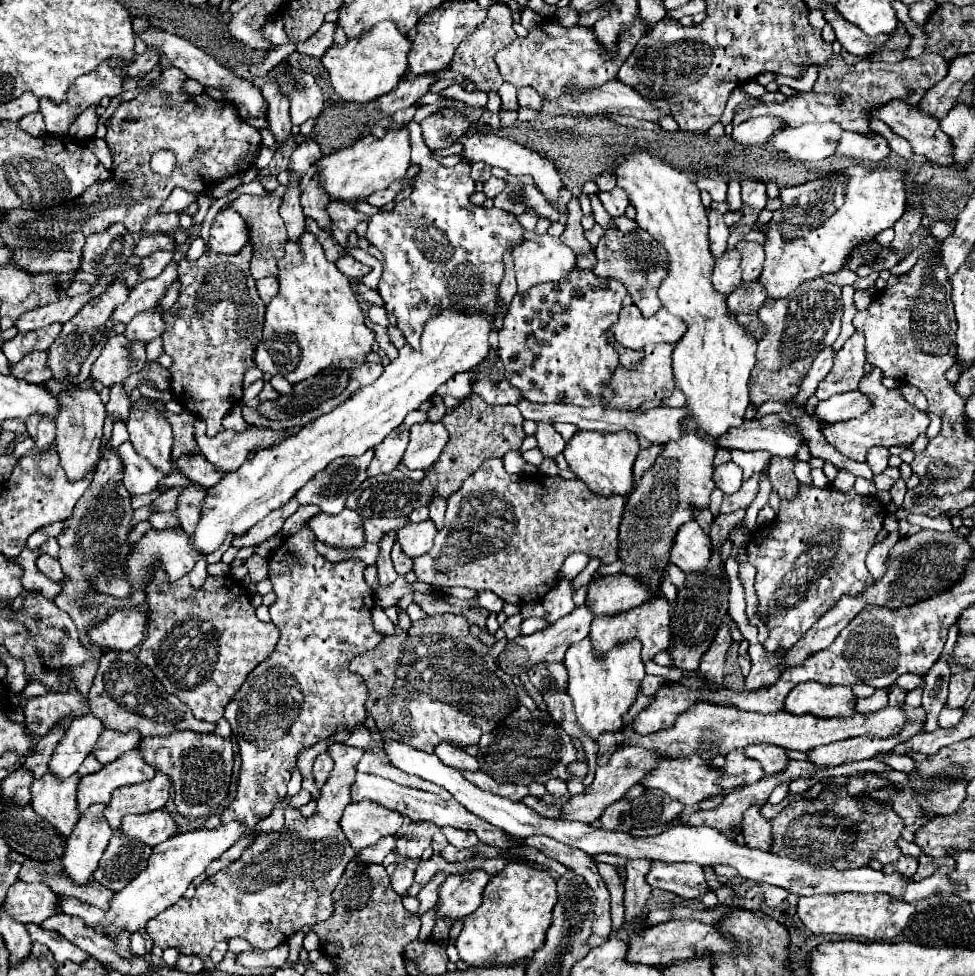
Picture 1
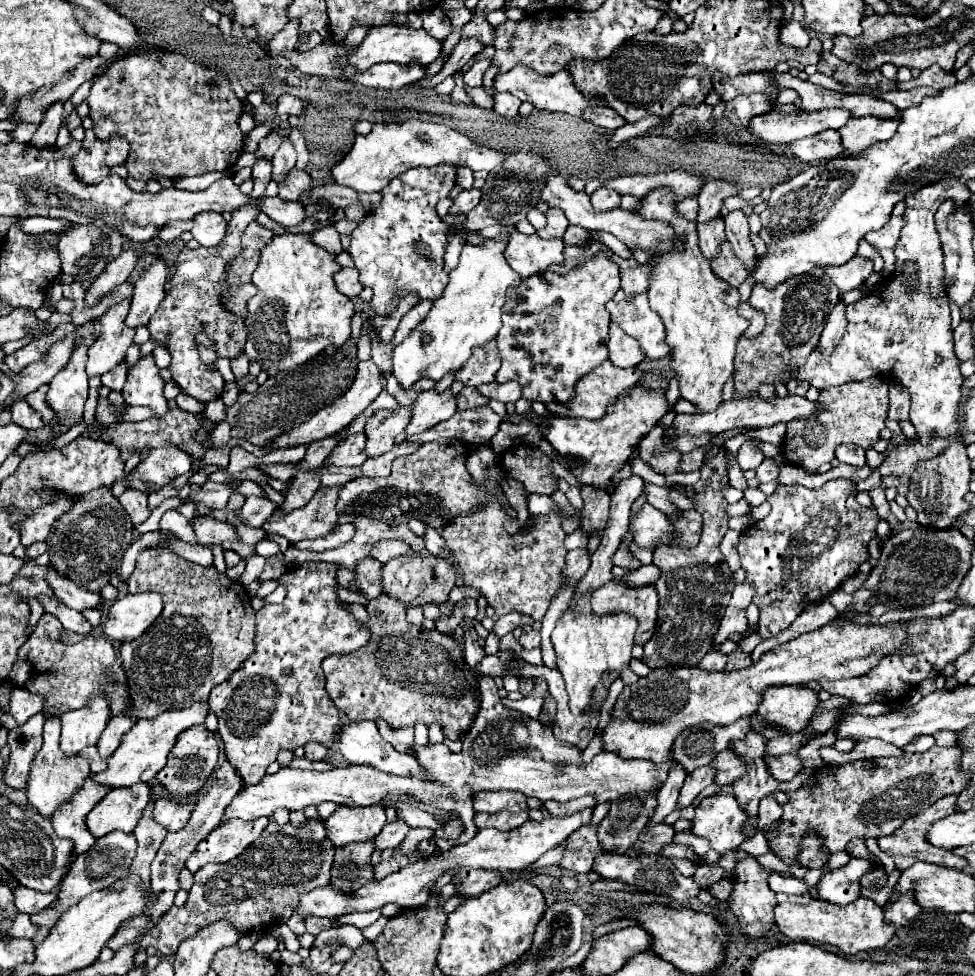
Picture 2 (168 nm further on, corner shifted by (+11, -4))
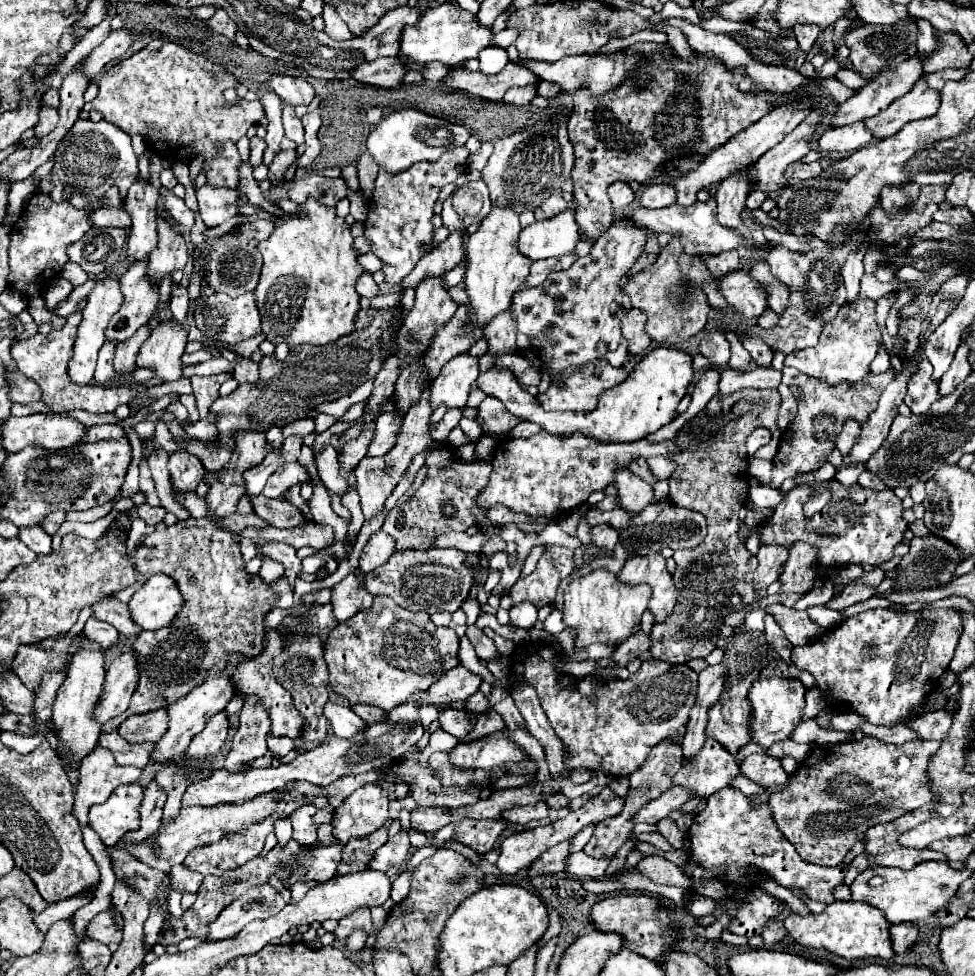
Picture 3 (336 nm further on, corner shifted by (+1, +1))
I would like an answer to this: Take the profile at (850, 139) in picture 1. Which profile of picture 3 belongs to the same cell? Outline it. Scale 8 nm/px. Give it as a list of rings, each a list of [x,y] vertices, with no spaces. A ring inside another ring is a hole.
[[[918,80],[914,88],[904,94],[902,98],[894,100],[884,112],[878,116],[872,116],[870,120],[864,120],[864,124],[870,128],[872,136],[882,140],[886,136],[894,136],[898,128],[912,120],[922,120],[934,116],[940,104],[940,92],[930,88],[926,80]]]

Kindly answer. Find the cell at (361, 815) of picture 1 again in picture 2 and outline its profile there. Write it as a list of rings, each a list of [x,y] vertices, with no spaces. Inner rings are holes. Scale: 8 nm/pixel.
[[[382,805],[372,807],[338,807],[326,819],[328,839],[336,847],[374,839],[386,825],[386,811]]]

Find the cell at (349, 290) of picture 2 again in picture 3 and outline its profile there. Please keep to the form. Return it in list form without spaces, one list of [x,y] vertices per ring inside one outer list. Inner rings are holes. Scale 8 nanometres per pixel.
[[[364,272],[364,274],[358,278],[356,290],[358,290],[358,294],[364,296],[364,298],[374,298],[374,296],[378,296],[378,284],[372,280],[372,274],[370,274],[370,272]]]

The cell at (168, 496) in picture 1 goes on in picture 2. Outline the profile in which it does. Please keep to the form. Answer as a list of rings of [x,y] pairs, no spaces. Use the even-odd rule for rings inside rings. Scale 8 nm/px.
[[[206,481],[200,491],[190,493],[182,503],[204,503],[208,509],[224,509],[228,503],[228,497],[232,495],[232,489],[226,487],[226,483],[214,483],[214,481]]]

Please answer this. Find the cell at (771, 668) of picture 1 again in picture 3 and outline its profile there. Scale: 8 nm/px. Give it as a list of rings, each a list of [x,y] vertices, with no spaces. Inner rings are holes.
[[[848,584],[840,596],[834,596],[830,602],[826,602],[826,608],[832,608],[832,610],[842,610],[842,608],[848,608],[856,602],[864,602],[868,600],[870,596],[876,594],[876,588],[874,586],[868,586],[868,584]]]

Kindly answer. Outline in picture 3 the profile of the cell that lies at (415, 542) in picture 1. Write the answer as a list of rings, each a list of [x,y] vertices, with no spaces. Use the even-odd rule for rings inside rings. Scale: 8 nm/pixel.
[[[378,530],[376,534],[370,536],[366,546],[362,548],[358,570],[368,574],[374,568],[378,568],[380,564],[384,564],[392,554],[394,554],[394,540],[390,540],[390,536],[386,536],[386,532]]]

